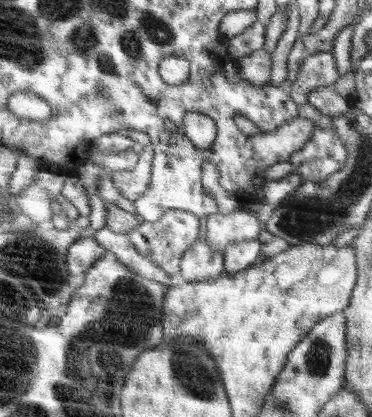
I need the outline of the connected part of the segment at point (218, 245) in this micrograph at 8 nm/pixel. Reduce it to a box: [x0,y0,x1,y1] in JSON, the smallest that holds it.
[203,207,261,253]

